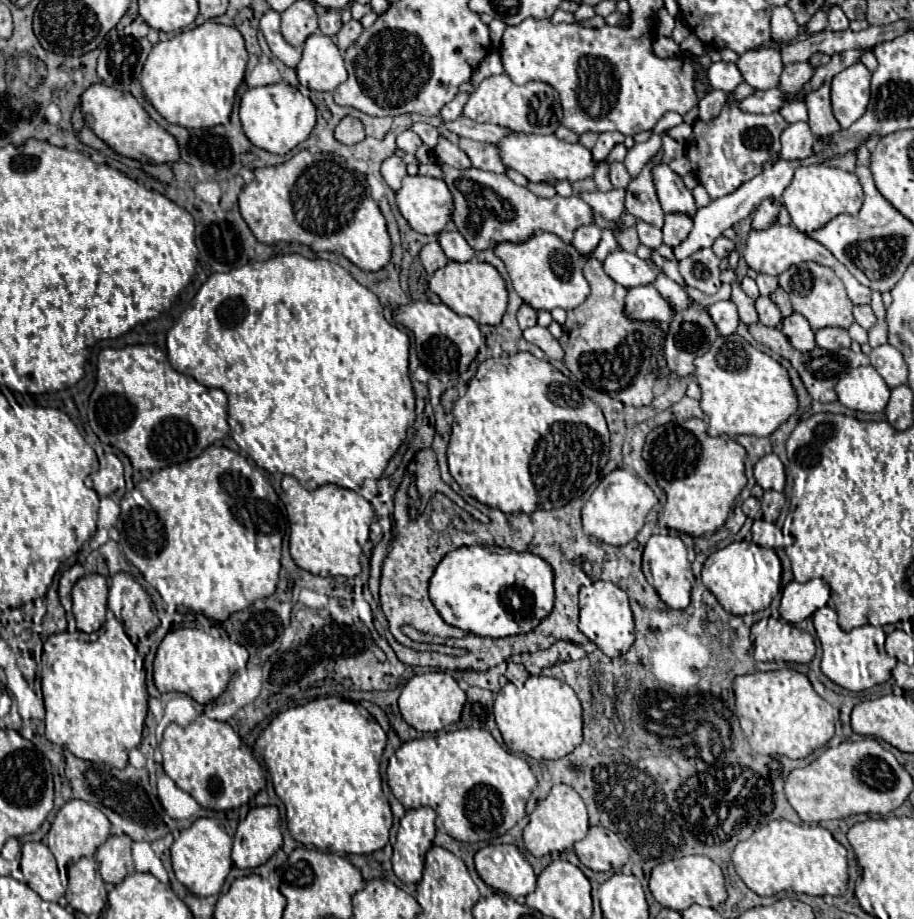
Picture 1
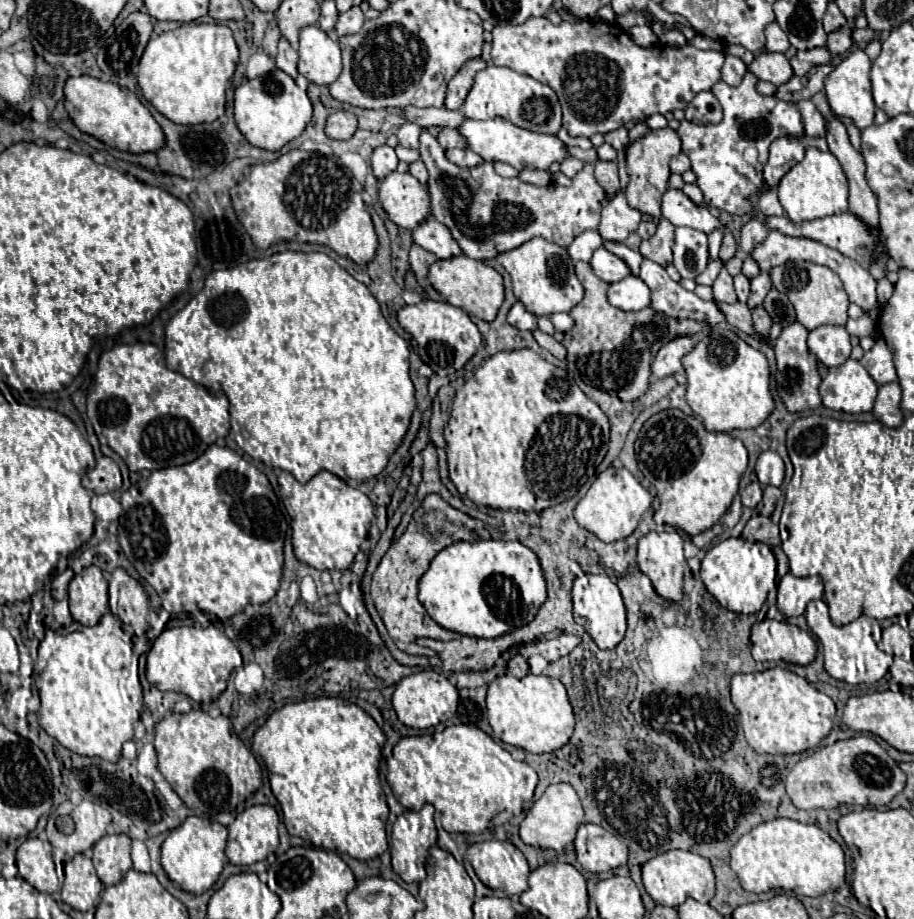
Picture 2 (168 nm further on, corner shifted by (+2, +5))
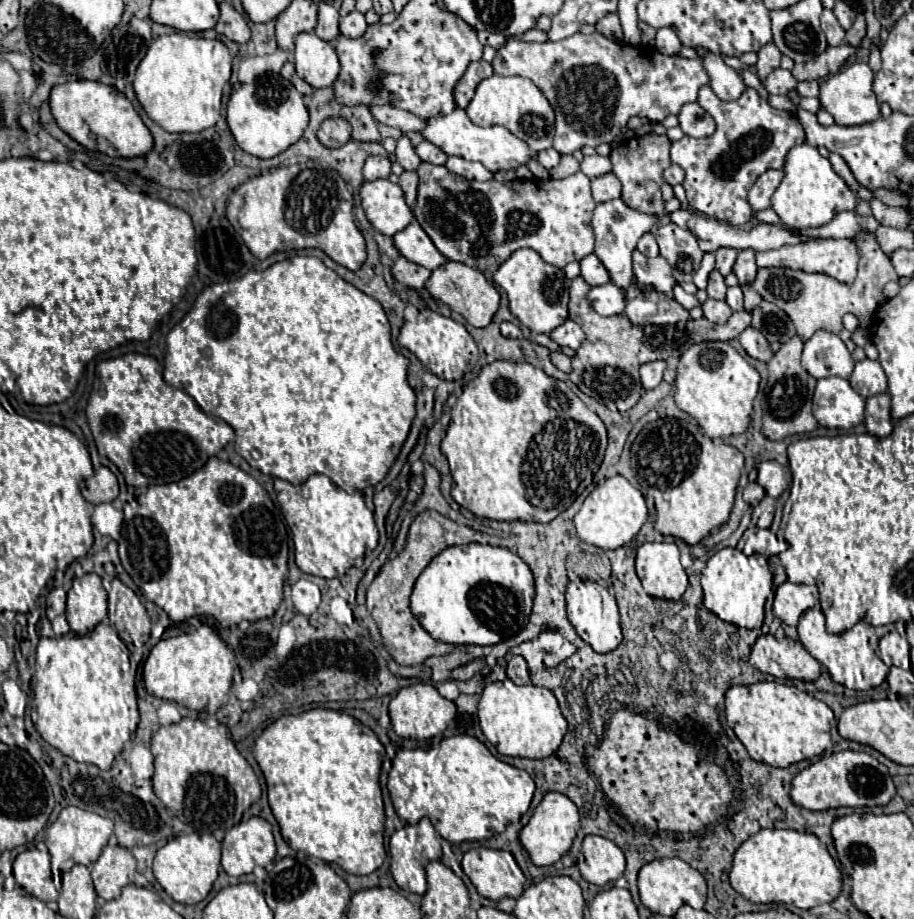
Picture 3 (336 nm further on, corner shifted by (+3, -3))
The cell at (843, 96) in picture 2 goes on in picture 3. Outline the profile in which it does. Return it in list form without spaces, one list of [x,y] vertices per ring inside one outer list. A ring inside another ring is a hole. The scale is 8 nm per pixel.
[[[854,62],[852,66],[844,68],[842,72],[830,76],[826,82],[820,84],[818,100],[822,108],[830,112],[834,122],[840,126],[856,126],[856,124],[874,122],[880,116],[880,106],[872,90],[872,82],[874,82],[874,72],[870,70],[870,66],[864,62]]]

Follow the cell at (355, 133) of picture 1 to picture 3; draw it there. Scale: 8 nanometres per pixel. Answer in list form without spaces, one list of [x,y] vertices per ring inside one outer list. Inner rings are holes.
[[[328,118],[318,130],[318,140],[326,148],[340,148],[350,140],[350,124],[344,118]]]

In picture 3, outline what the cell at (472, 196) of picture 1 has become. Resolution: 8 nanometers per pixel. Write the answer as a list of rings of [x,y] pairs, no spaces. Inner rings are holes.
[[[422,162],[418,166],[418,198],[412,208],[418,224],[430,234],[438,252],[482,272],[494,272],[512,252],[520,248],[536,250],[544,262],[564,268],[572,260],[582,260],[594,250],[594,230],[590,226],[596,202],[590,194],[590,178],[582,172],[562,180],[520,180],[520,182],[474,182],[472,184],[446,170]]]

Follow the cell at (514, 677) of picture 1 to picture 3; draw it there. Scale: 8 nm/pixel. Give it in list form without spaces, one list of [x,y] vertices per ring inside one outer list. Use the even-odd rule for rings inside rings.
[[[514,656],[506,666],[507,677],[522,686],[522,684],[530,684],[530,674],[528,674],[528,666],[526,666],[526,660],[522,656]]]

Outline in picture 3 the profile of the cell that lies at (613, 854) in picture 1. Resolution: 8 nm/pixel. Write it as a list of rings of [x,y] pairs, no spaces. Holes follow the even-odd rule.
[[[602,836],[584,838],[578,868],[586,882],[596,886],[614,882],[624,874],[624,866],[624,852],[612,840]]]

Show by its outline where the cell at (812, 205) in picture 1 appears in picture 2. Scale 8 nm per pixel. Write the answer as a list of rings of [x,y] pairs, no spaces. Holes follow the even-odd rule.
[[[811,146],[807,148],[805,158],[797,166],[793,166],[777,186],[779,202],[793,222],[807,222],[829,214],[847,212],[849,206],[847,190],[849,190],[847,176],[843,174],[839,160],[831,152],[819,152],[817,148]]]

